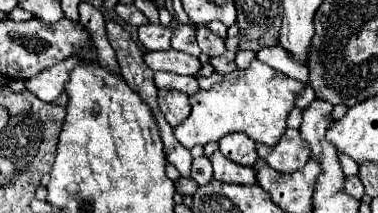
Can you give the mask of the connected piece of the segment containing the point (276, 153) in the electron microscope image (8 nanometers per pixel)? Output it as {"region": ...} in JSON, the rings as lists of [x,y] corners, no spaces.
{"region":[[[287,128],[275,146],[265,146],[257,142],[257,154],[279,174],[293,174],[307,164],[309,146],[301,142],[301,136],[295,128]]]}

